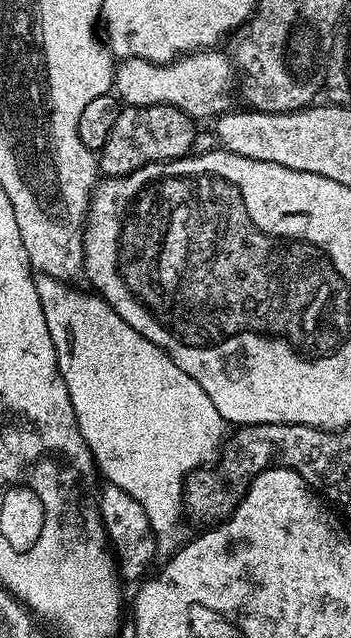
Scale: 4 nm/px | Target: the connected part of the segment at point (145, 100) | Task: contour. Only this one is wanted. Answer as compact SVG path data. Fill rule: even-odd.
M221 49L195 50L173 62L149 62L139 58L123 58L114 71L113 89L128 106L164 104L175 106L195 120L213 119L231 109L230 89L236 86L236 71L231 59Z

